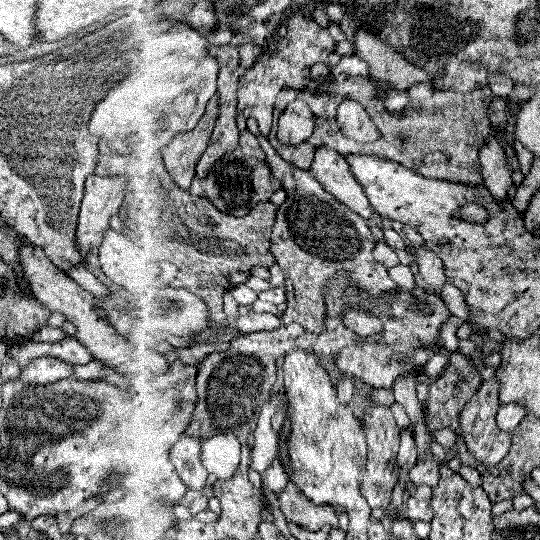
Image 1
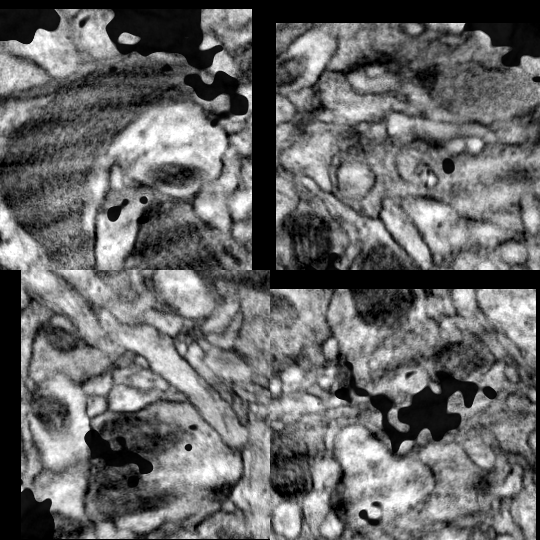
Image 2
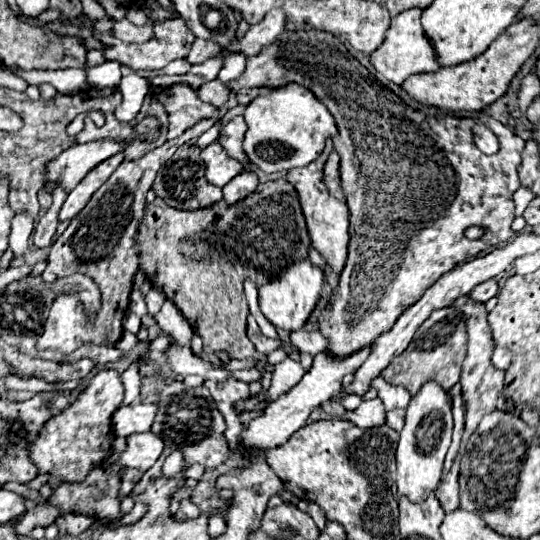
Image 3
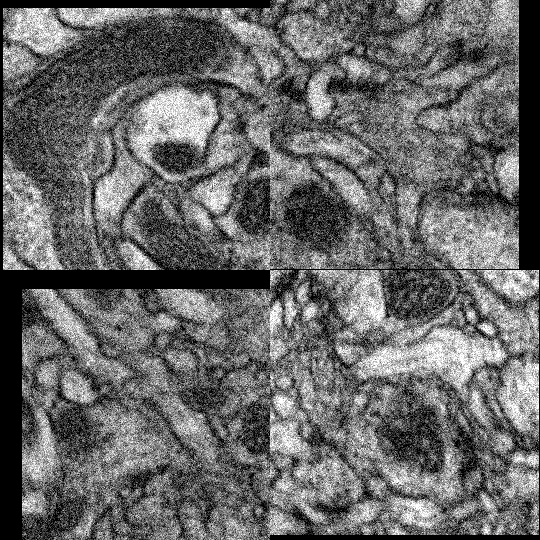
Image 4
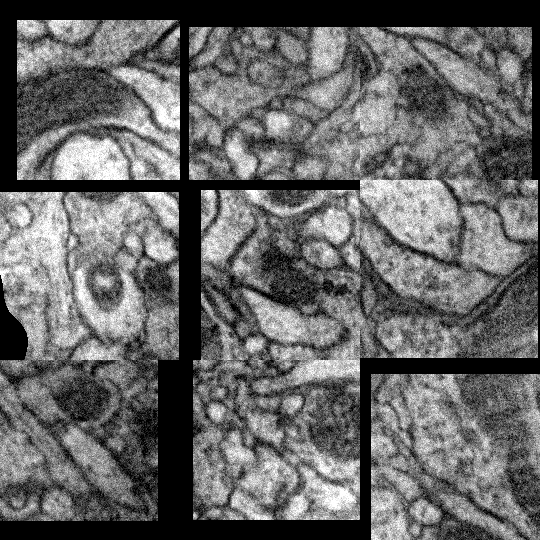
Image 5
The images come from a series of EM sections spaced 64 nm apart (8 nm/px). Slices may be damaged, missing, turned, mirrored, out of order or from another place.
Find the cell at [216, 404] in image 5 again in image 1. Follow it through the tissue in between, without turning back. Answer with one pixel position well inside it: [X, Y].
[265, 445]

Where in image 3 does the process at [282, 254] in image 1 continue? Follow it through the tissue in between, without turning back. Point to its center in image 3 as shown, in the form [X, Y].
[103, 235]

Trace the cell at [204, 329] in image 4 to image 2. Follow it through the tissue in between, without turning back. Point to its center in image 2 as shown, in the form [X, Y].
[225, 340]

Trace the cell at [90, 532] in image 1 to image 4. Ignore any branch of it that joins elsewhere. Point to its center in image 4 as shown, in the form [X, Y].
[153, 509]

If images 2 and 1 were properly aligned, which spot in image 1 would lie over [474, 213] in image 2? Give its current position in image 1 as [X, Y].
[427, 172]

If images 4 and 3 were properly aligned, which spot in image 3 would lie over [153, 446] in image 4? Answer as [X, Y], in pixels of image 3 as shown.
[297, 461]

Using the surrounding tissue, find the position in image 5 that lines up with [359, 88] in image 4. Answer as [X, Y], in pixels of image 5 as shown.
[281, 142]

